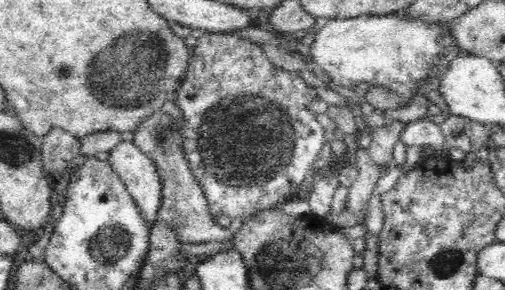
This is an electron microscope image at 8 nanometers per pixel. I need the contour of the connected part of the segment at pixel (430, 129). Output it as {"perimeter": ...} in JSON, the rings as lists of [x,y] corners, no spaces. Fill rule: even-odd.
{"perimeter":[[[425,116],[423,119],[409,123],[402,133],[402,138],[407,145],[417,148],[426,144],[435,145],[435,150],[438,150],[436,154],[441,154],[443,150],[441,143],[445,140],[443,123],[433,120],[431,116]]]}

